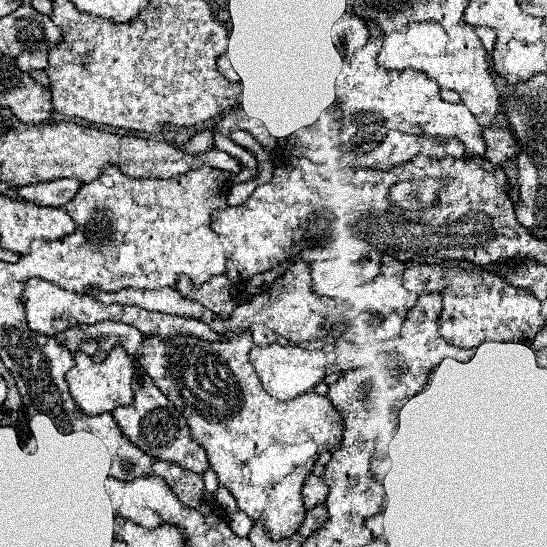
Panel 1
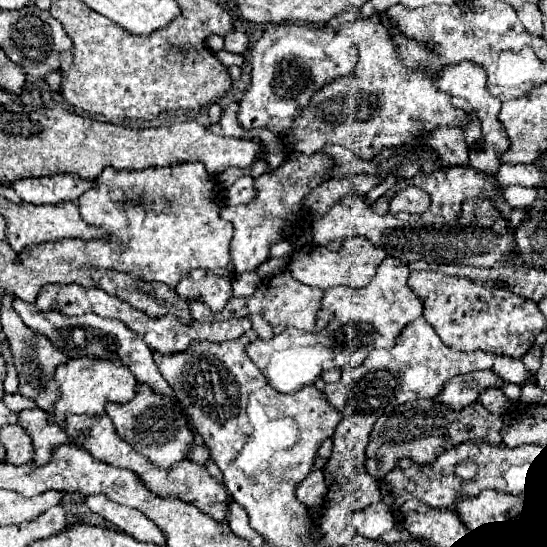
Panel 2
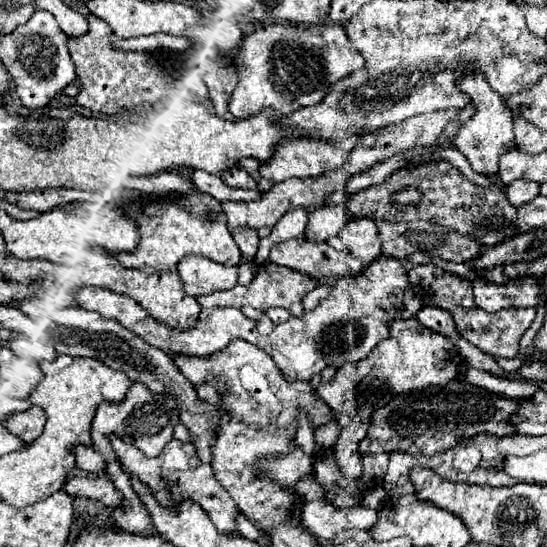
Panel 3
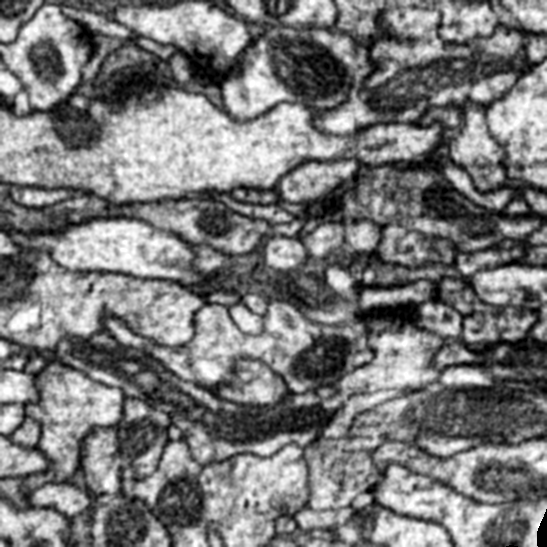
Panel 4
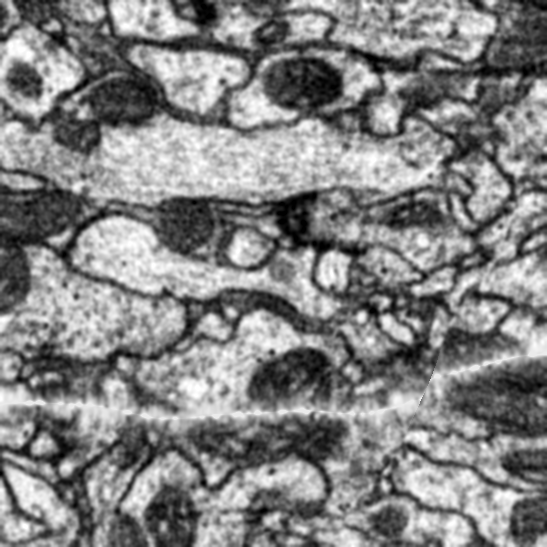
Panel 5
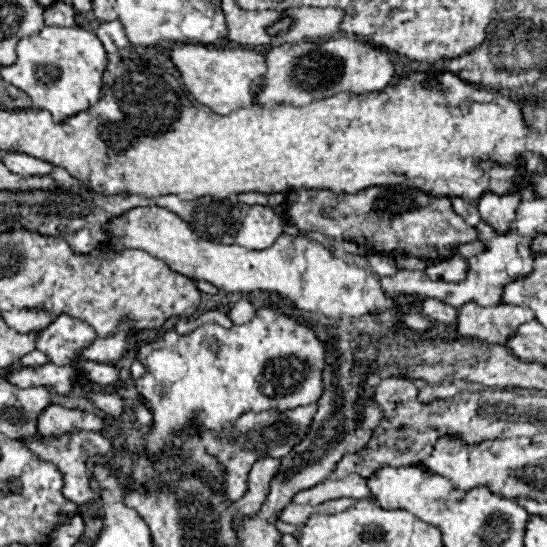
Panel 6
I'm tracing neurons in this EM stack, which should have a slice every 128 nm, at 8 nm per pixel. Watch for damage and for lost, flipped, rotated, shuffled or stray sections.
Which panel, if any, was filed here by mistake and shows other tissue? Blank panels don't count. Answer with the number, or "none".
none

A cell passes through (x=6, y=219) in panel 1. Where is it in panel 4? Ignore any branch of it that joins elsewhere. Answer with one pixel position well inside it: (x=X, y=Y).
(x=131, y=247)

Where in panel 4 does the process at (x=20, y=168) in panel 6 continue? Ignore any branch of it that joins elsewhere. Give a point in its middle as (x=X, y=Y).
(x=38, y=199)

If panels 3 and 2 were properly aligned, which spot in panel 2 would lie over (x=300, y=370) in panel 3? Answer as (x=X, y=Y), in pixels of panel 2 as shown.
(x=297, y=378)

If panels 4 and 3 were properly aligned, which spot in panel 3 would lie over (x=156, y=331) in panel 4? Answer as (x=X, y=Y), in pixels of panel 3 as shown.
(x=160, y=323)

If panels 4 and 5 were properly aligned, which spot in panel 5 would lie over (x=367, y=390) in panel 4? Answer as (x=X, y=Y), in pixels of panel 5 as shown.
(x=354, y=400)

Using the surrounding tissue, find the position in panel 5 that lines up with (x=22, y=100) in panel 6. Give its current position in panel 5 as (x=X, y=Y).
(x=6, y=110)

